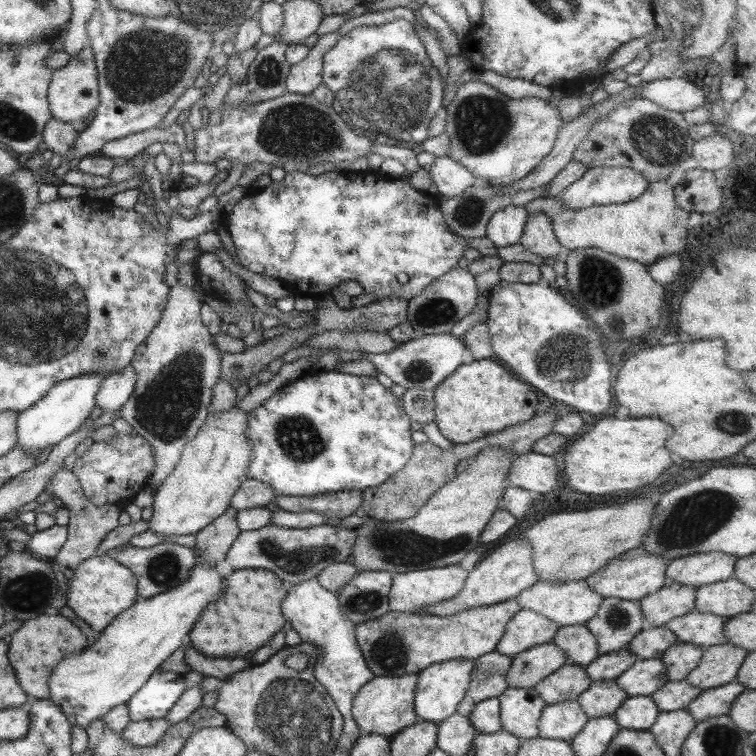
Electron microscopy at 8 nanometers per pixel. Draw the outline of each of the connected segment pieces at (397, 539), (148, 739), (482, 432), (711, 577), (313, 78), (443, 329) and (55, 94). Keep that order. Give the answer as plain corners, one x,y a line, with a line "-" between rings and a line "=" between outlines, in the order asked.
487,446
479,450
476,455
469,460
469,466
461,473
441,485
427,502
418,509
413,517
400,521
382,521
369,519
367,523
351,528
355,530
355,542
351,547
351,558
349,562
359,570
375,571
387,570
392,574
404,573
412,570
427,570
432,566
444,567
452,565
467,552
473,550
478,545
479,535
485,528
487,521
491,518
493,511
497,508
496,502
503,496
503,491
508,485
507,473
511,467
511,462
517,455
504,452
499,446
=
165,718
145,719
137,722
129,721
120,734
133,746
153,746
168,728
169,722
=
491,359
461,364
434,390
433,421
449,442
467,444
505,426
527,422
535,416
537,398
526,383
513,378
506,367
=
719,551
695,553
666,563
666,583
681,583
697,588
731,577
737,558
=
330,32
319,36
318,41
308,49
305,58
297,64
291,65
285,88
287,93
311,94
314,88
321,84
322,58
325,50
329,50
329,44
325,36
335,36
336,32
=
465,265
455,266
431,281
417,296
408,300
405,322
416,335
449,333
456,322
471,313
479,291
=
86,44
77,51
77,54
69,55
68,62
60,68
51,71
47,89
47,100
50,110
50,119
56,119
60,122
80,123
82,119
87,118
89,112
93,112
98,105
98,82
97,72
94,63
92,50

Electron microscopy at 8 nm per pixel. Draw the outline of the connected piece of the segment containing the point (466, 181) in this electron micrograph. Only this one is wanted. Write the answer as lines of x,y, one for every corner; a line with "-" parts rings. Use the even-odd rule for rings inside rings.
447,156
435,157
425,169
431,178
431,184
437,188
438,197
453,198
471,185
479,183
465,166

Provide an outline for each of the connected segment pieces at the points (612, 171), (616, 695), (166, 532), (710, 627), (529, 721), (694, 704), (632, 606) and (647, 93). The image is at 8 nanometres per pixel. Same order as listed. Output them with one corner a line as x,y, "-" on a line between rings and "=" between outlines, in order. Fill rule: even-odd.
599,166
587,169
581,178
565,187
559,195
561,206
569,210
585,208
585,206
601,206
605,204
623,204
639,198
648,187
648,182
635,170
627,166
=
591,681
587,690
577,698
587,718
607,717
617,710
627,698
627,693
615,684
615,681
=
237,404
228,410
215,413
213,416
211,414
205,416
205,422
199,426
197,434
185,442
177,465
167,474
167,478
157,486
157,490
152,493
152,515
147,526
153,534
157,534
159,538
165,538
167,541
170,541
171,538
177,538
177,536
194,535
227,510
231,497
246,479
246,466
252,458
251,446
249,446
249,440
245,434
247,417
248,413
245,410
239,410
=
690,613
668,620
664,626
676,636
677,642
706,648
726,642
723,624
726,618
711,613
=
507,687
499,694
497,700
501,729
520,740
538,736
538,718
546,704
537,695
534,687
=
737,680
705,689
700,691
685,709
696,723
714,716
727,715
734,698
745,689
=
613,597
603,598
597,612
584,625
595,637
597,656
625,647
646,627
638,602
=
687,73
645,82
639,97
665,110
681,113
702,106
704,101
703,91
689,81

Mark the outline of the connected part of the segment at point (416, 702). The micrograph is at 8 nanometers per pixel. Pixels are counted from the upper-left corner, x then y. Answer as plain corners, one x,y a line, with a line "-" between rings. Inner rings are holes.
457,659
433,663
420,670
413,694
413,711
417,718
431,721
436,725
443,719
455,714
459,701
463,698
467,684
469,684
469,672
473,668
473,659

